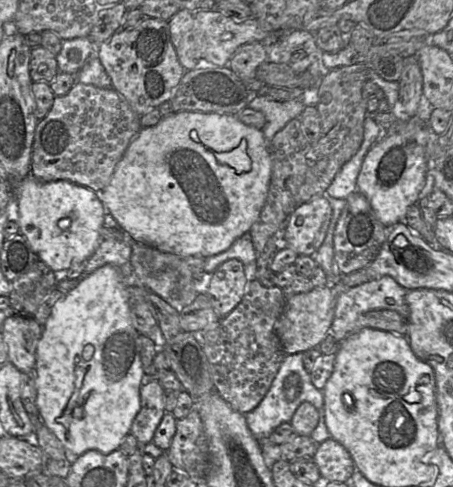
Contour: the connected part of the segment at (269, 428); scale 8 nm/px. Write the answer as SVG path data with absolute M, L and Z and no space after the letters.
M303 353L286 355L262 401L252 411L244 414L247 426L257 439L268 438L276 427L291 421L296 409L303 402L311 403L318 411L318 424L310 438L320 444L331 437L325 425L323 393L312 384L310 374L304 369Z

